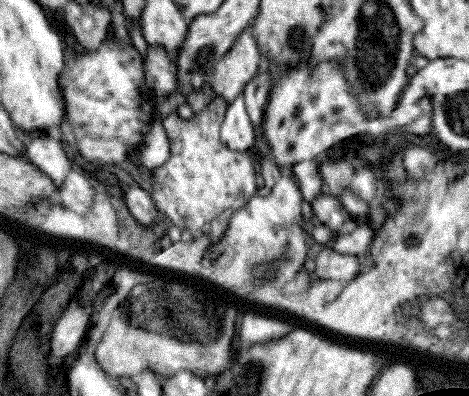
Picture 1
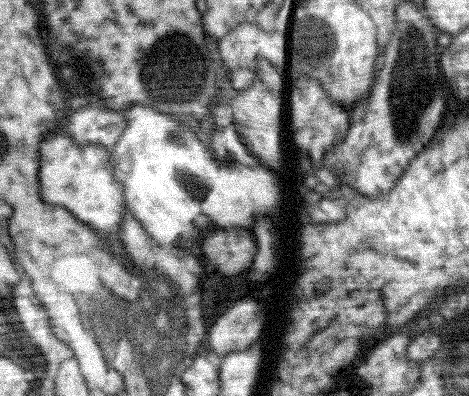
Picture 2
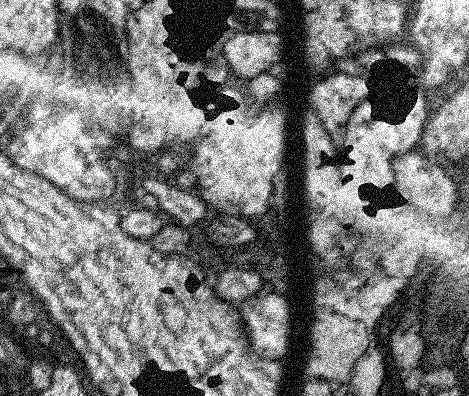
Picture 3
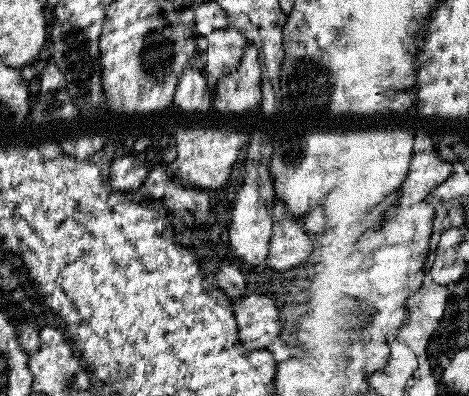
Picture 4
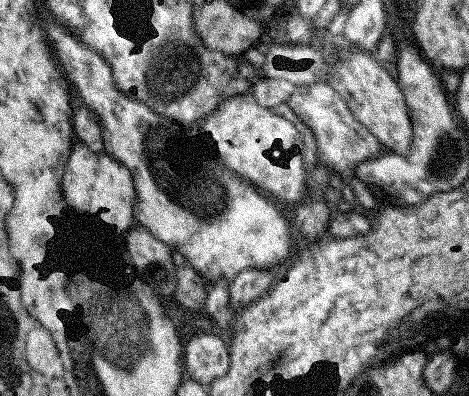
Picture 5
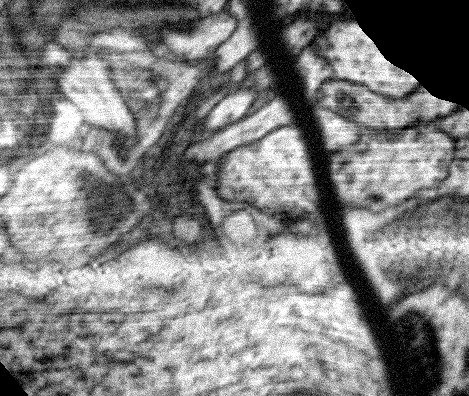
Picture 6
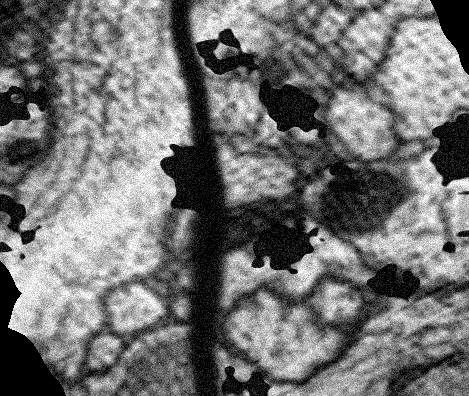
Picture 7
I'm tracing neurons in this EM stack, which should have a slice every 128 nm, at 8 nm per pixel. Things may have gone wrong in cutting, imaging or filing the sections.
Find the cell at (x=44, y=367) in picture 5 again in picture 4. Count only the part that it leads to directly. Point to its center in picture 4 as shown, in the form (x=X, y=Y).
(x=387, y=385)

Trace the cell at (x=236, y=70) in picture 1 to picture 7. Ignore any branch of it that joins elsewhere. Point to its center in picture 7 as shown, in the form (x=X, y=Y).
(x=360, y=125)

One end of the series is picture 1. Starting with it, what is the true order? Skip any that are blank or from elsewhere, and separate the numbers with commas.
1, 6, 3, 4, 2, 7, 5

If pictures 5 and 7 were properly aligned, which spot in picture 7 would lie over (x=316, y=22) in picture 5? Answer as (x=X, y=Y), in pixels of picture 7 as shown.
(x=297, y=41)

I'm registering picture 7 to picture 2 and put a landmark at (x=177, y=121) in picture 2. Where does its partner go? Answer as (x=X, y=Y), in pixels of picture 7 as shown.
(x=310, y=216)

